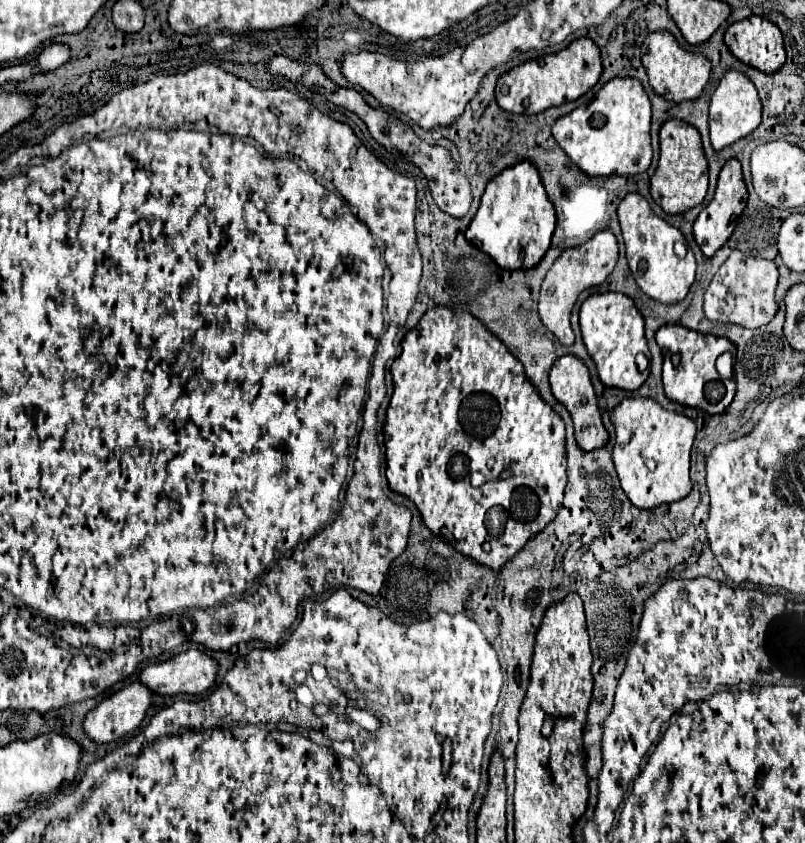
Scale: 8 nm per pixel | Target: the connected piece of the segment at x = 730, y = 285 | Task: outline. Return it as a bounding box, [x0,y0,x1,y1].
[705,251,779,329]

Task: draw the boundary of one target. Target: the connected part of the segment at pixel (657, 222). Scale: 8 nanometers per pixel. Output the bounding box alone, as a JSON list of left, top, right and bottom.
[617,193,695,303]

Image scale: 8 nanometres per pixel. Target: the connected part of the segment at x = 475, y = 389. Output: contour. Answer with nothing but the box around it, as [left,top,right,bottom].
[383,307,567,571]

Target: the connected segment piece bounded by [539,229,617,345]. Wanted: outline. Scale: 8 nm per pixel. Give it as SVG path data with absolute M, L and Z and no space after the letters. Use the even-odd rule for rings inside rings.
M603 229L603 231L597 231L583 245L565 249L561 253L561 257L549 269L549 273L541 285L539 315L541 315L543 325L549 331L553 331L553 335L561 341L561 345L573 345L573 329L569 323L569 315L571 315L573 303L577 301L577 295L591 285L603 283L607 279L607 275L613 271L615 263L617 263L617 239L609 229Z

